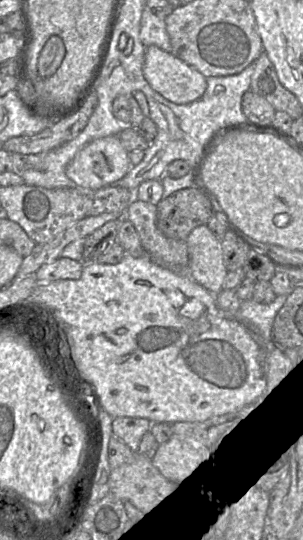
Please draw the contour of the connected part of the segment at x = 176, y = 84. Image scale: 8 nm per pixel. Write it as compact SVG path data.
M155 45L146 47L142 71L152 89L174 104L188 104L196 101L202 97L207 88L206 77L198 70Z

